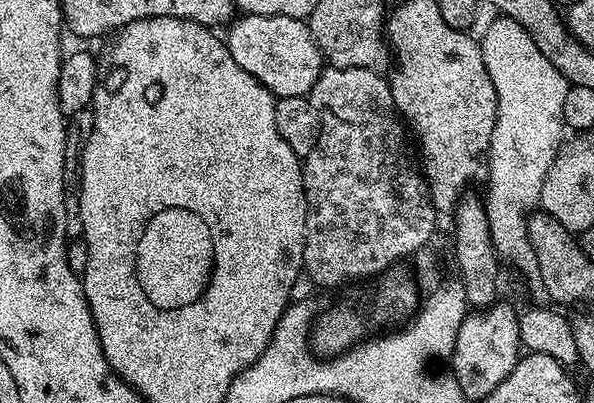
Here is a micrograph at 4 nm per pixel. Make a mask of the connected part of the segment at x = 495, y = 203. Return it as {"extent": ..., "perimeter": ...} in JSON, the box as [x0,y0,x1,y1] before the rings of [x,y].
{"extent":[480,16,568,304],"perimeter":[[[498,16],[495,19],[495,22],[487,28],[486,35],[481,35],[480,38],[484,68],[488,68],[488,76],[496,88],[496,100],[498,101],[498,119],[492,128],[492,140],[488,151],[490,187],[487,188],[486,194],[484,193],[486,219],[494,249],[505,261],[507,258],[522,273],[522,278],[526,281],[531,296],[538,301],[535,303],[542,304],[547,301],[546,289],[544,280],[540,276],[540,263],[536,261],[536,252],[532,252],[532,240],[528,240],[526,219],[535,213],[536,207],[541,203],[544,180],[560,153],[559,146],[563,141],[562,130],[564,131],[562,120],[564,96],[568,83],[564,75],[550,63],[548,56],[544,56],[540,48],[536,48],[532,36],[520,23],[505,16]]]}

